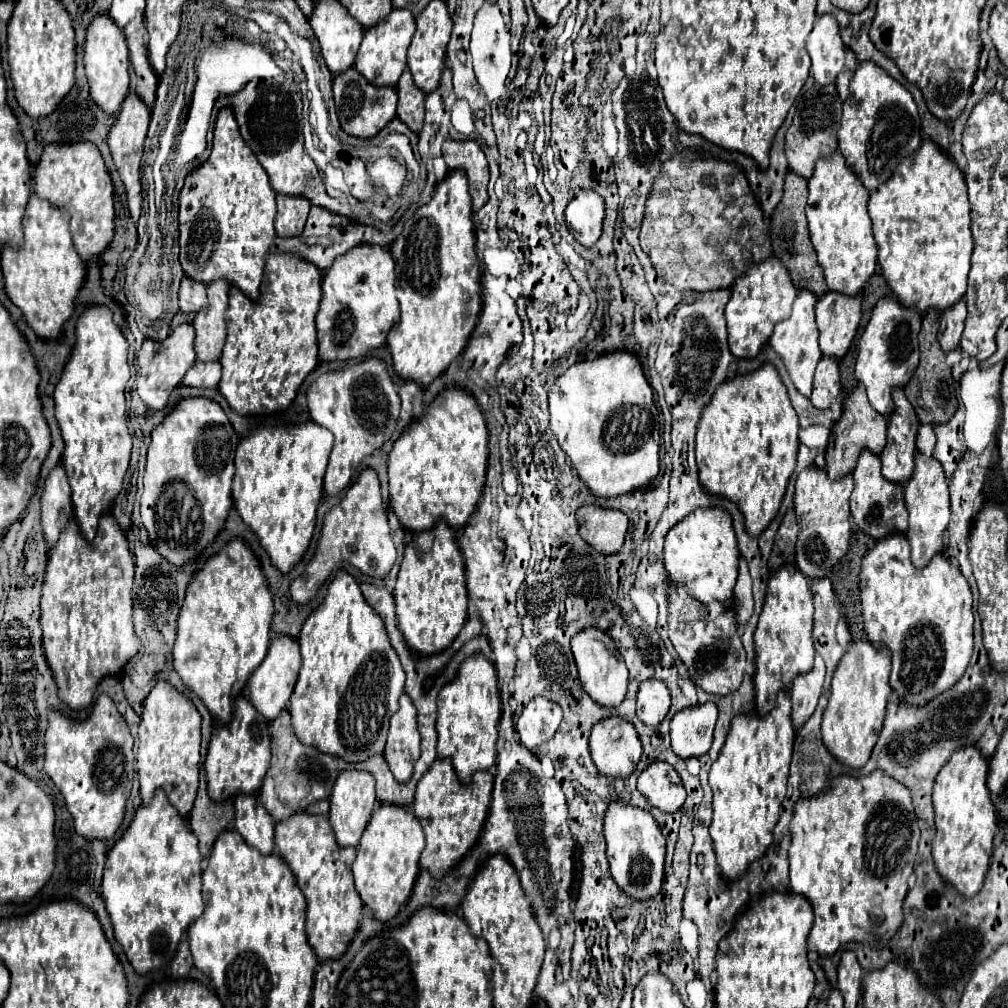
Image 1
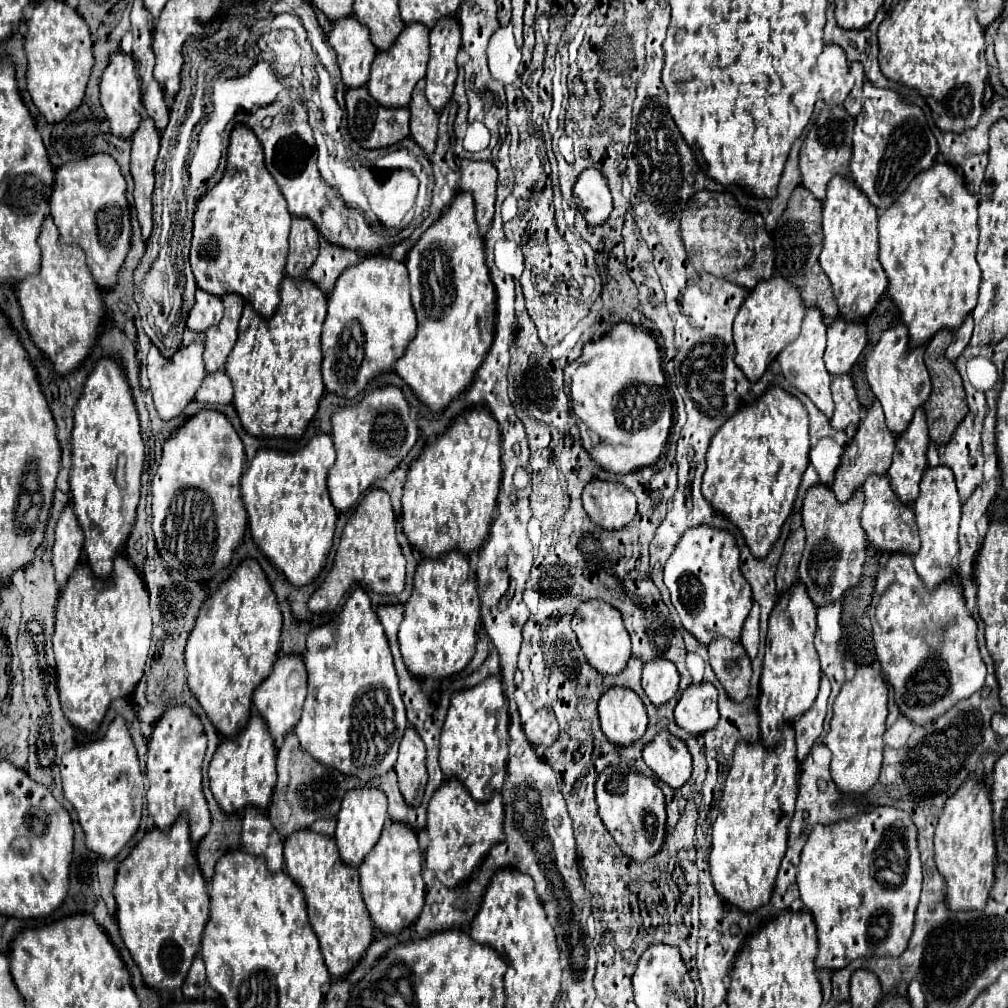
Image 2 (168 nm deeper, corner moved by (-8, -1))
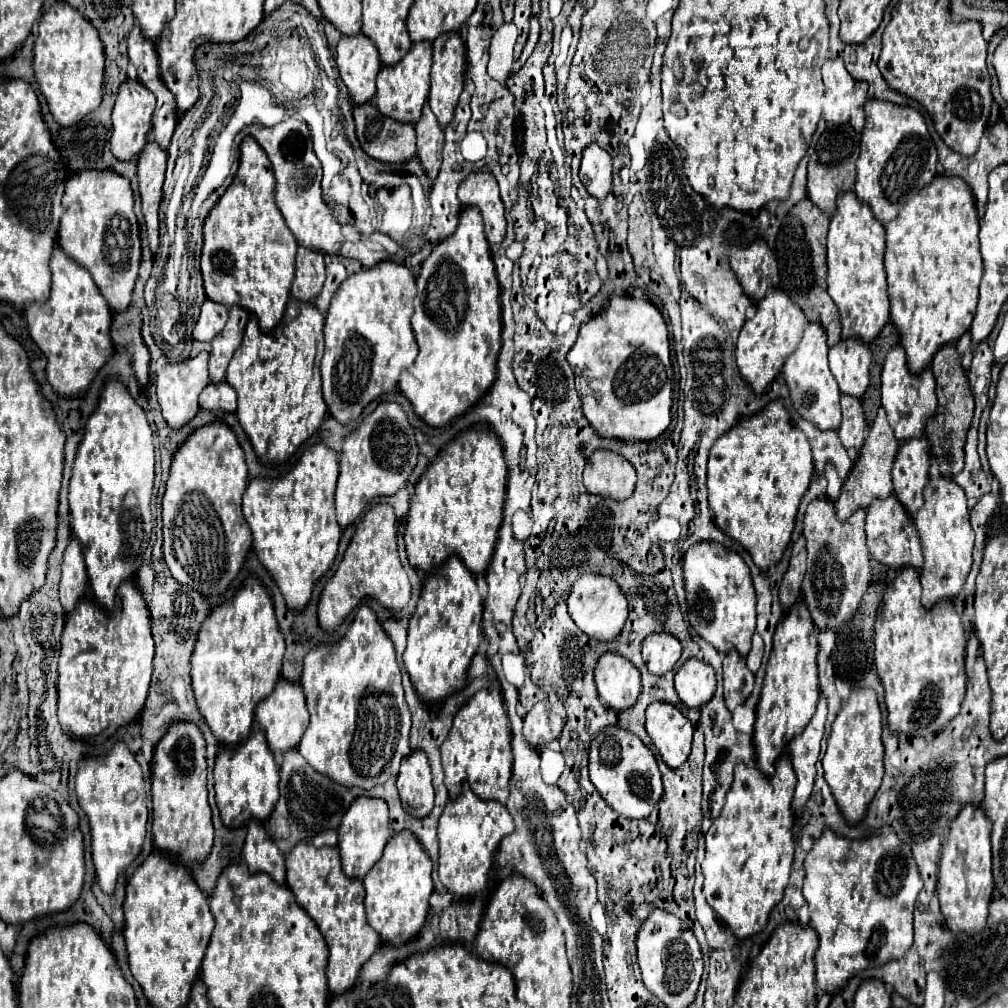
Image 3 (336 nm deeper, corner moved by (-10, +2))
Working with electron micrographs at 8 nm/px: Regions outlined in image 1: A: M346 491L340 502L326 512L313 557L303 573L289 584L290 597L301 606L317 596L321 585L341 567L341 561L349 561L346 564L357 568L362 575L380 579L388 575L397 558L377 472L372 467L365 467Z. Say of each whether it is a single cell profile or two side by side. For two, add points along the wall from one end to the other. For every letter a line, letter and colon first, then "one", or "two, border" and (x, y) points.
A: one

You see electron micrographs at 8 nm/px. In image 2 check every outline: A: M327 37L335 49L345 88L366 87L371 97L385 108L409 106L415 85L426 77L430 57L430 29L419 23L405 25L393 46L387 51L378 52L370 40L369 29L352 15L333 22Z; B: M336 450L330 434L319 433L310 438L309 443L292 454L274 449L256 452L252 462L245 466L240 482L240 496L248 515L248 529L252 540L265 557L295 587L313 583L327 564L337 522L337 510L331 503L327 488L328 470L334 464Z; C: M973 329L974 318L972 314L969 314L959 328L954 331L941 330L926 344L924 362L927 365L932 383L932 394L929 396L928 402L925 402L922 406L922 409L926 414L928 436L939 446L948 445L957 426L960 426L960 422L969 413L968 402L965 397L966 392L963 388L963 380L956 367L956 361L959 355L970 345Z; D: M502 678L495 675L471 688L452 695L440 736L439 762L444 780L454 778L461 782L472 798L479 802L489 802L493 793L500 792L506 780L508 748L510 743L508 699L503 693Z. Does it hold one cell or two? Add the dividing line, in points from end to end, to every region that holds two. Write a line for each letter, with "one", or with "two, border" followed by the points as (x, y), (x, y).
A: two, border (378, 52), (370, 65), (366, 86)
B: one
C: two, border (953, 331), (945, 355), (955, 363)
D: one

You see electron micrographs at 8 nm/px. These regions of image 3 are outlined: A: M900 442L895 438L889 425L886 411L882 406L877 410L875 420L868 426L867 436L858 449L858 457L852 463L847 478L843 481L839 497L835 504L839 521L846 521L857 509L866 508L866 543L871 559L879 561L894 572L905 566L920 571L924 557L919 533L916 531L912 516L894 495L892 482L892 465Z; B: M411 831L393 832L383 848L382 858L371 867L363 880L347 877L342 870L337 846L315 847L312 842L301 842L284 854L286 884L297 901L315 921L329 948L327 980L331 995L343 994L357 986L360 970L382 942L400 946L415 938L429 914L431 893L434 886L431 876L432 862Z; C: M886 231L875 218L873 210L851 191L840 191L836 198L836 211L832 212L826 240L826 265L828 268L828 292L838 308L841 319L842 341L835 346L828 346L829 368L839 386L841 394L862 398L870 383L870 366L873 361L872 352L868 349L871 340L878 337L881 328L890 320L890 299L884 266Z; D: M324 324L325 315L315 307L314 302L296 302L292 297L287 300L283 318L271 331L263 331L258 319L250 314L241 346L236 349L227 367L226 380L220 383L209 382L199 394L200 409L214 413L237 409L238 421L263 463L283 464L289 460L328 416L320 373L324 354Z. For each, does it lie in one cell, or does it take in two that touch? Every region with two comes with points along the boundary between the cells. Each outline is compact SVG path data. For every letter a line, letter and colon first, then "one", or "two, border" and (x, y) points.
A: two, border (893, 494), (882, 498), (877, 497), (865, 507)
B: two, border (362, 880), (364, 890), (363, 905), (366, 919), (382, 941)
C: two, border (842, 339), (858, 337), (867, 344)
D: two, border (226, 380), (236, 393), (237, 408)

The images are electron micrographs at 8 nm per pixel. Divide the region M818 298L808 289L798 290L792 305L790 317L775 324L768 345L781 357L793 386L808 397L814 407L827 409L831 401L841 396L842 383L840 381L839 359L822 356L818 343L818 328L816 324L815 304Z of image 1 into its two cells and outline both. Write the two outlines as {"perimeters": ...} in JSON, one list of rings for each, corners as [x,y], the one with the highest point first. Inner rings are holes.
{"perimeters":[[[[808,289],[798,290],[797,297],[792,305],[790,317],[775,324],[771,338],[768,341],[768,345],[774,349],[778,357],[781,357],[793,386],[804,397],[808,398],[812,392],[814,371],[822,356],[818,343],[818,328],[816,324],[815,304],[817,304],[817,301],[817,296],[810,293]]],[[[821,356],[814,371],[812,392],[809,400],[818,409],[827,409],[831,401],[841,396],[842,383],[840,381],[839,359]]]]}

